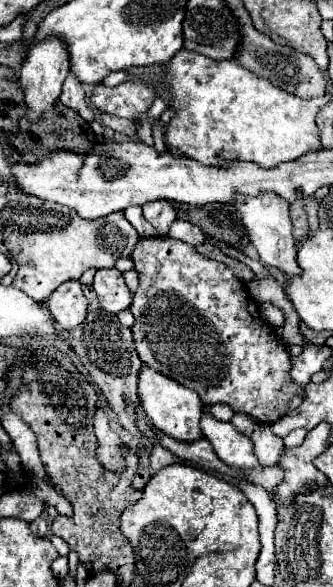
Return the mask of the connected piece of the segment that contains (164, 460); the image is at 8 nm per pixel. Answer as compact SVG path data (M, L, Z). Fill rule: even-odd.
M154 447L152 449L152 453L150 453L150 471L152 473L156 473L162 467L172 465L172 463L178 463L178 459L170 451L166 451L164 447Z

